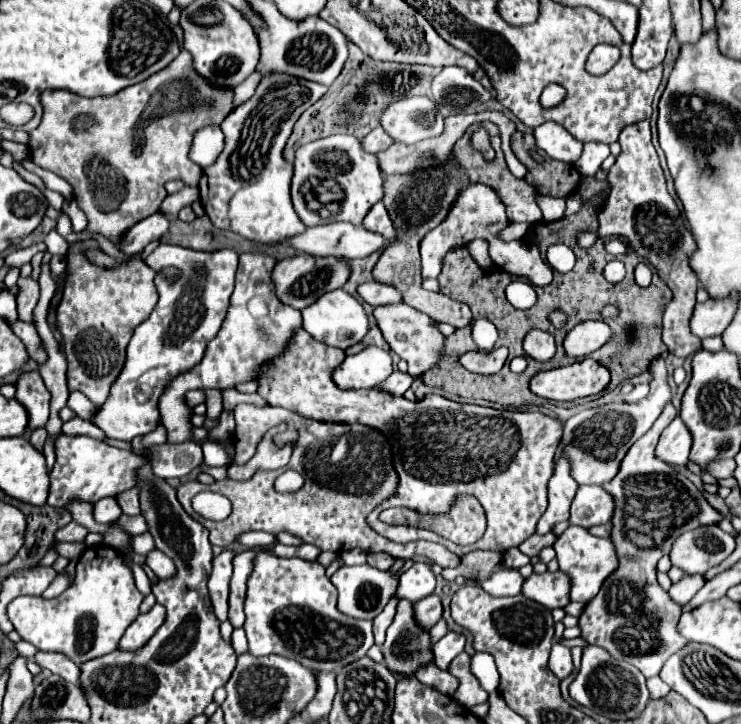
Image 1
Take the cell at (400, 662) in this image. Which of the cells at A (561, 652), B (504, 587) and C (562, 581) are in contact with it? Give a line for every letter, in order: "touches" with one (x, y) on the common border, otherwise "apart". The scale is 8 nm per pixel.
A: apart
B: apart
C: apart

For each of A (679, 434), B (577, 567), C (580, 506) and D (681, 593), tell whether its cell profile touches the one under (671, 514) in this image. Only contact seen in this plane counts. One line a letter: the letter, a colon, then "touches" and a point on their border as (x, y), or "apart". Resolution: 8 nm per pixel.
A: touches (657, 445)
B: touches (610, 573)
C: touches (613, 501)
D: touches (675, 601)

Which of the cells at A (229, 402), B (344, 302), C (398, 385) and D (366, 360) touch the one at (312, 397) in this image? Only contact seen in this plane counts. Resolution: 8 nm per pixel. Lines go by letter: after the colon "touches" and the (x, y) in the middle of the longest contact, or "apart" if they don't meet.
A: touches (262, 397)
B: touches (321, 341)
C: touches (391, 392)
D: touches (346, 389)

